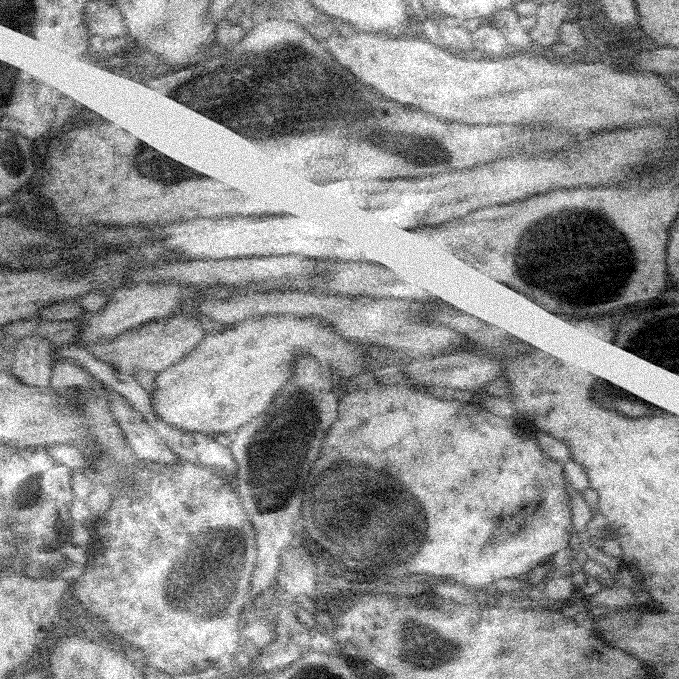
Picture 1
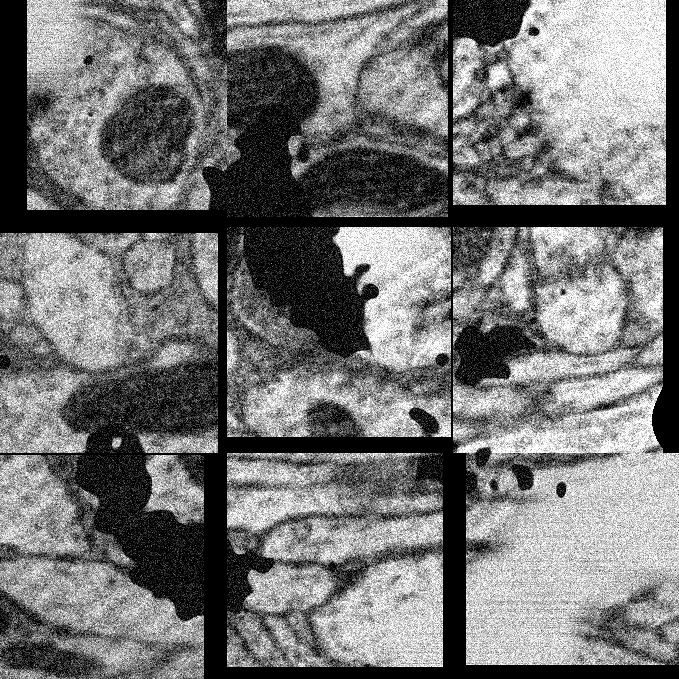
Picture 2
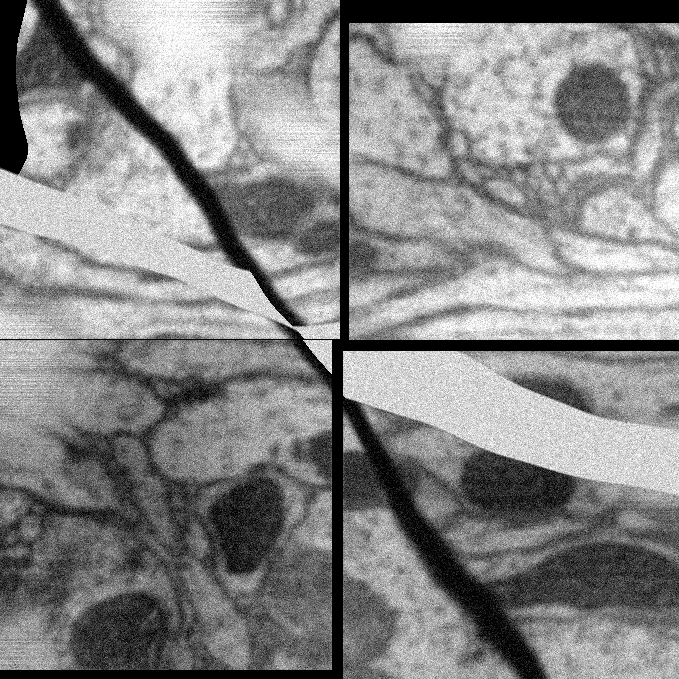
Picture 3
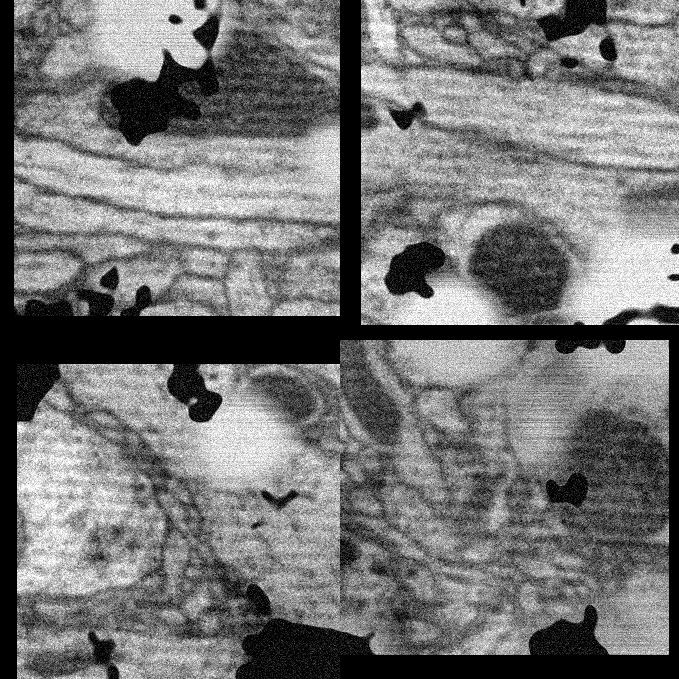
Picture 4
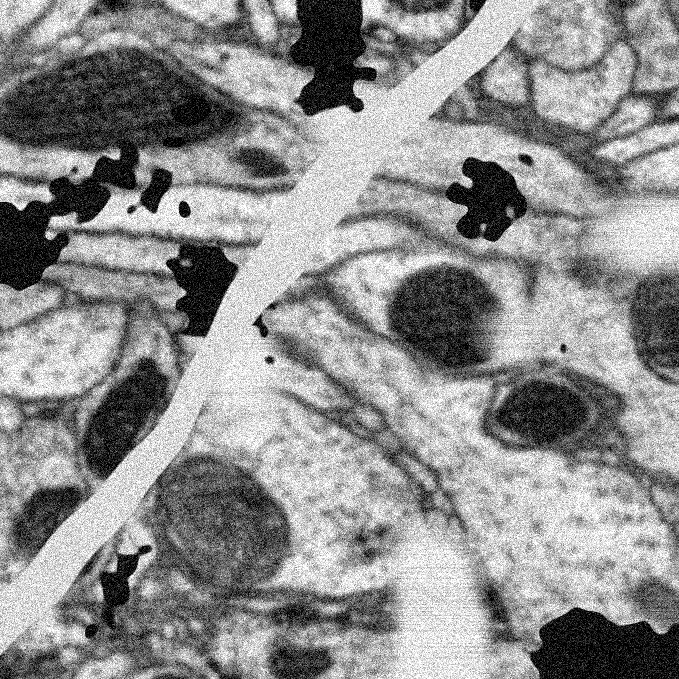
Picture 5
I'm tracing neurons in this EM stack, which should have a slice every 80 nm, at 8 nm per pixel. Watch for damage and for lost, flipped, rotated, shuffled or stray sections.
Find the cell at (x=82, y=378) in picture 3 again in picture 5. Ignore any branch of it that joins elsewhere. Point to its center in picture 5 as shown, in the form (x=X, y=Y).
(x=8, y=302)

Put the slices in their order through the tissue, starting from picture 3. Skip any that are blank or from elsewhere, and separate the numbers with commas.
3, 2, 1, 5, 4

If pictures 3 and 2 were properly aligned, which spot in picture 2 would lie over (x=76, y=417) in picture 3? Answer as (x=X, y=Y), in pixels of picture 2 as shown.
(x=249, y=605)

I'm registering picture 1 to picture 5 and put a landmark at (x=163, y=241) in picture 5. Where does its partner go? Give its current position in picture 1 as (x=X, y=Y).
(x=315, y=263)

